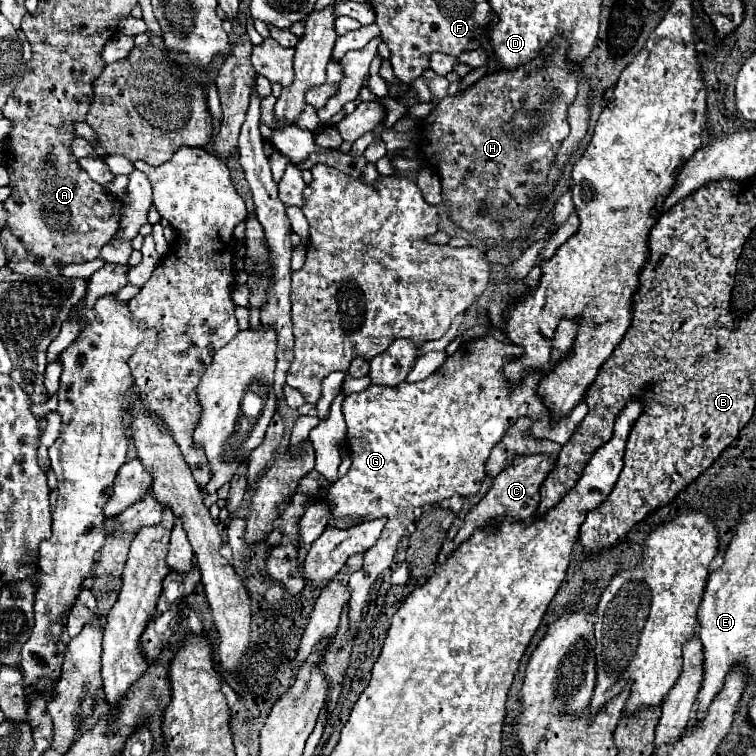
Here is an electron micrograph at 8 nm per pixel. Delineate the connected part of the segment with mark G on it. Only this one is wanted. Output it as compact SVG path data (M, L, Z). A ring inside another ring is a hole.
M488 334L480 340L474 342L464 342L460 346L460 352L452 354L446 358L446 362L432 372L426 380L420 382L400 382L394 388L384 388L370 384L364 392L350 394L346 396L342 404L344 420L348 426L348 452L352 458L352 466L346 476L338 478L326 496L326 502L330 506L332 516L348 520L356 518L358 522L366 522L372 518L388 518L388 524L384 526L378 542L364 552L364 564L356 574L350 576L348 580L348 592L350 592L350 602L348 602L348 618L350 618L350 632L356 636L360 622L362 622L362 608L368 600L370 586L376 580L376 576L392 566L394 554L398 550L398 544L406 532L406 526L414 522L414 510L424 504L436 504L452 496L468 498L474 496L482 480L486 476L484 464L496 446L498 440L506 434L506 430L518 420L518 418L530 418L530 432L528 436L532 438L548 438L558 444L566 444L576 430L576 426L584 420L588 408L584 400L568 414L564 416L554 428L550 428L550 412L542 404L542 400L536 396L536 384L540 382L540 376L530 374L524 378L520 388L514 388L514 392L508 388L504 376L502 376L502 364L508 358L520 356L522 348L516 344L506 344L504 340Z

